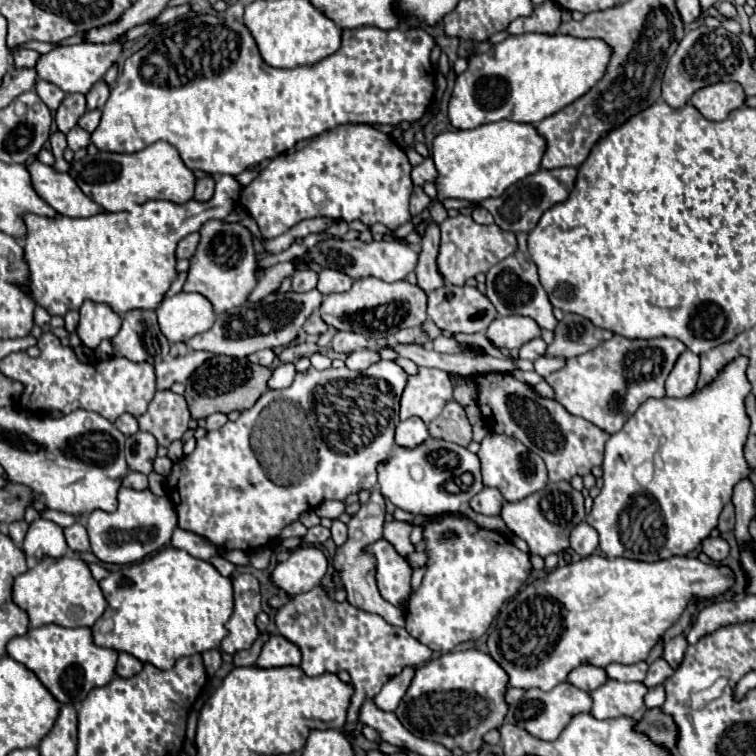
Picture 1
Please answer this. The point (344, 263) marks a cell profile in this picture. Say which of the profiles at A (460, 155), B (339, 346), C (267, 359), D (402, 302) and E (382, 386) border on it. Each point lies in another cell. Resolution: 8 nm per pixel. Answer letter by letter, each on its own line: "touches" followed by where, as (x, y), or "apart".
A: apart
B: apart
C: apart
D: touches (379, 278)
E: apart

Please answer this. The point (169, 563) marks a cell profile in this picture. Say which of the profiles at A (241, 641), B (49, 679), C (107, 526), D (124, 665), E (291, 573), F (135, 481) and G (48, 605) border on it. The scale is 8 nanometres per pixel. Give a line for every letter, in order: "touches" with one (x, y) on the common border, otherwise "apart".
A: touches (231, 613)
B: touches (100, 646)
C: touches (144, 558)
D: touches (132, 655)
E: apart
F: apart
G: touches (106, 604)

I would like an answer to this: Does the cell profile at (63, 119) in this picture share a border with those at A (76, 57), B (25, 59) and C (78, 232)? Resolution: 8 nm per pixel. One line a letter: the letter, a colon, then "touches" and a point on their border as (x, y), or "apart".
A: touches (76, 92)
B: apart
C: apart

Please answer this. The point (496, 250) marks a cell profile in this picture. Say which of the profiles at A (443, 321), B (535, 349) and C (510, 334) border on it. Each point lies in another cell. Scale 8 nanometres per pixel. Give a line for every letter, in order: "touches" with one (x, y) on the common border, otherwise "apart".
A: touches (455, 284)
B: apart
C: apart

